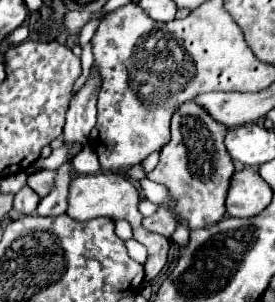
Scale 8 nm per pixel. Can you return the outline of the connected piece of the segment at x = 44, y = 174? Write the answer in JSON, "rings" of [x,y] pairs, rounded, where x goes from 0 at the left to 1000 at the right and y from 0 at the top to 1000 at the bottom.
{"rings":[[[142,566],[142,573],[120,573],[120,579],[98,593],[98,613],[105,613],[142,652],[164,652],[164,646],[185,639],[185,626],[200,619],[200,593],[207,593],[207,566]]]}

